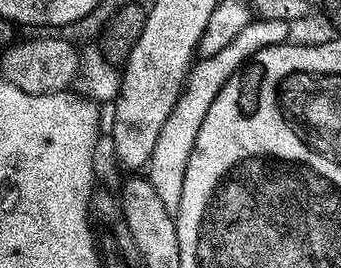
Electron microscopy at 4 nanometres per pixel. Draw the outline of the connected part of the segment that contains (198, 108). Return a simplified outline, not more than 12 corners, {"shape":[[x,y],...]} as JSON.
{"shape":[[250,18],[193,64],[161,134],[159,190],[177,214],[199,125],[255,53],[286,42],[284,19]]}

